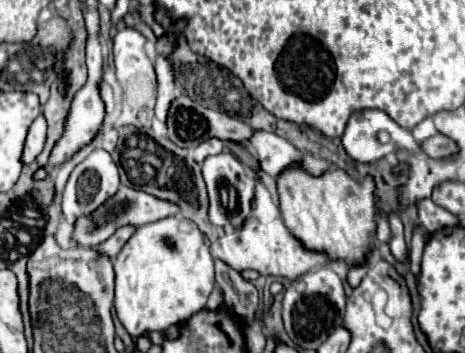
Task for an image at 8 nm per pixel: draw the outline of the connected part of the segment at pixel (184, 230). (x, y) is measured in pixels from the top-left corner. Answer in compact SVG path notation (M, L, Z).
M178 215L164 217L160 221L138 227L134 235L126 241L124 249L116 255L114 273L116 273L116 299L114 299L116 315L132 337L140 337L150 331L164 331L174 323L188 321L188 317L206 307L206 299L214 289L214 261L204 243L204 235L192 221Z

